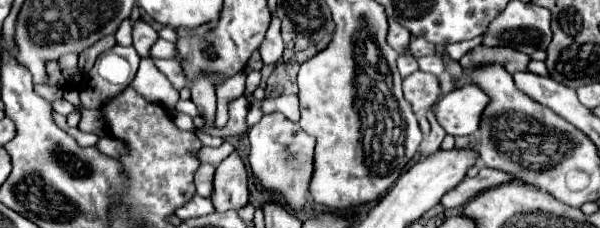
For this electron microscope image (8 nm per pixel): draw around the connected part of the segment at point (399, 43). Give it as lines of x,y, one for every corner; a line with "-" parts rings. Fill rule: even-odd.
389,19
389,33
387,33
389,45
401,53
401,49
407,47
409,39
411,39
411,33
403,25
397,25
393,19

